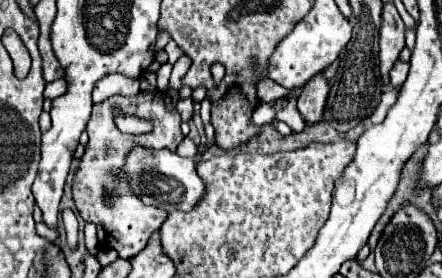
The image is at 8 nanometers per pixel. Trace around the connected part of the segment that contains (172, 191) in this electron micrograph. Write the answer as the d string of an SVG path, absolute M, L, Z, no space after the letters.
M136 147L128 155L124 169L130 173L132 191L140 195L146 205L154 205L164 211L176 211L176 209L188 211L194 205L198 205L198 201L204 197L206 191L206 185L196 171L196 161L180 157L178 153L172 153L168 149L154 151L154 149Z

